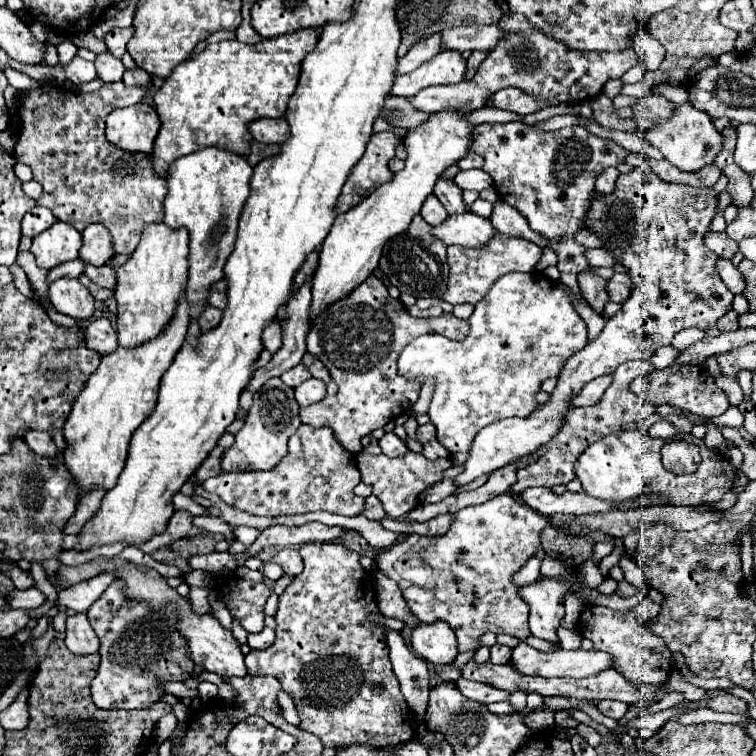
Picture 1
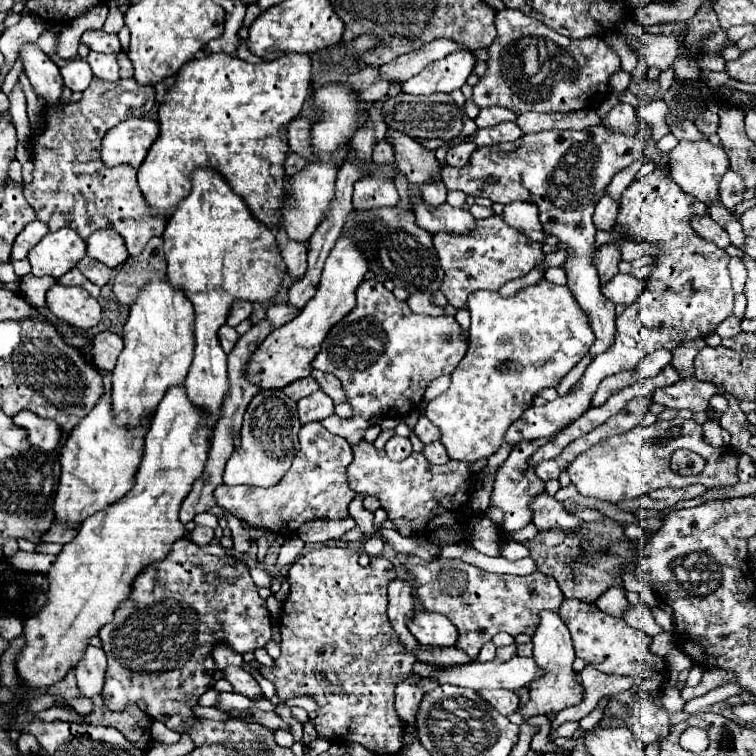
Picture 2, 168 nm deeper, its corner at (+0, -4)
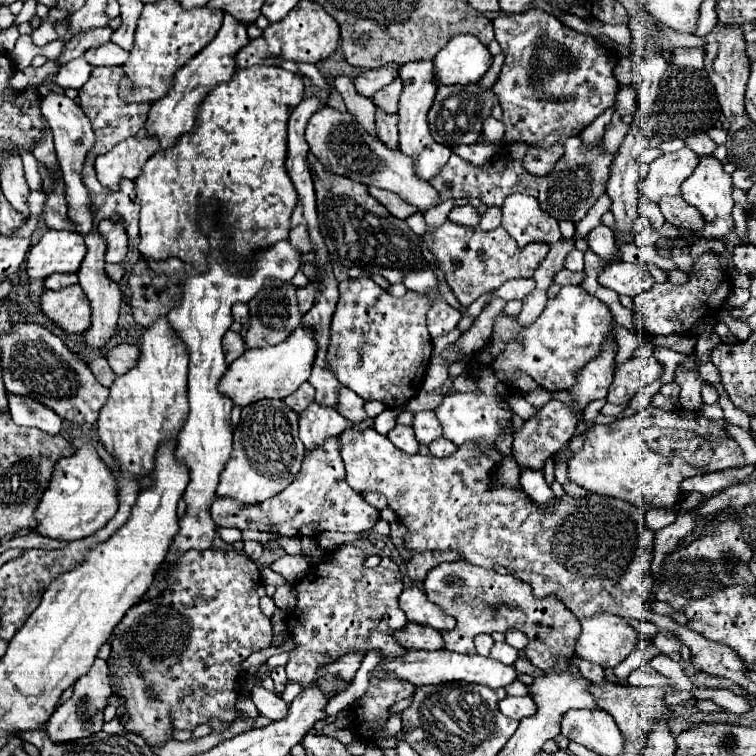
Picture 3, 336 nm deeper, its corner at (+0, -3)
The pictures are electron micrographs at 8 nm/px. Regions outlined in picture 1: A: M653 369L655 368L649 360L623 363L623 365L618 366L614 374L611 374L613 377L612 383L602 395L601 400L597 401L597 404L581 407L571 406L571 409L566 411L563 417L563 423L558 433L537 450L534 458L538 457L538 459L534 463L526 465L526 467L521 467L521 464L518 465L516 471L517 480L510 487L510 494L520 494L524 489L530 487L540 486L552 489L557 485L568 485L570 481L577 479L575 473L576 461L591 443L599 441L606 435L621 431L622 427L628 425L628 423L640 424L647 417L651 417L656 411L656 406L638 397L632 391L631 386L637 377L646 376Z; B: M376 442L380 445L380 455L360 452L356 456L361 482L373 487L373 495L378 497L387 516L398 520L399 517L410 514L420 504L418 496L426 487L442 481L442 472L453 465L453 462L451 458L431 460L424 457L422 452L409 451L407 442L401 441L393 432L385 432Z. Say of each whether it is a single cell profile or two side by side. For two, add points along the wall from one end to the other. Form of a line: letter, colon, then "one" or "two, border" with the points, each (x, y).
A: one
B: two, border (408, 450), (399, 456), (381, 454)

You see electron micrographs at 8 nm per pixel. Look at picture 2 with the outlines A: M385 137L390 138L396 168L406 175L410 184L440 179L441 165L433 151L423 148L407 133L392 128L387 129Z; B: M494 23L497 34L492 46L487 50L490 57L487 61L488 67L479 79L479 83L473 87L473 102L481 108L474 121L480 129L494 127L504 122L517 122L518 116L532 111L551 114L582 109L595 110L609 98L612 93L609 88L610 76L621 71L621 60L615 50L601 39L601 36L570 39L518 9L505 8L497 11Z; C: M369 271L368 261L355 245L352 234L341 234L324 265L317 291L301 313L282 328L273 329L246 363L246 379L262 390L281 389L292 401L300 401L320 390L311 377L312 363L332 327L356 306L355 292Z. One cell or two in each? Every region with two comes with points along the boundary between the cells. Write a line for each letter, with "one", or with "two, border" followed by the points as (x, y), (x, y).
A: one
B: two, border (481, 108), (497, 105), (505, 106), (511, 109), (517, 116)
C: two, border (310, 376), (304, 376), (290, 382), (283, 390)

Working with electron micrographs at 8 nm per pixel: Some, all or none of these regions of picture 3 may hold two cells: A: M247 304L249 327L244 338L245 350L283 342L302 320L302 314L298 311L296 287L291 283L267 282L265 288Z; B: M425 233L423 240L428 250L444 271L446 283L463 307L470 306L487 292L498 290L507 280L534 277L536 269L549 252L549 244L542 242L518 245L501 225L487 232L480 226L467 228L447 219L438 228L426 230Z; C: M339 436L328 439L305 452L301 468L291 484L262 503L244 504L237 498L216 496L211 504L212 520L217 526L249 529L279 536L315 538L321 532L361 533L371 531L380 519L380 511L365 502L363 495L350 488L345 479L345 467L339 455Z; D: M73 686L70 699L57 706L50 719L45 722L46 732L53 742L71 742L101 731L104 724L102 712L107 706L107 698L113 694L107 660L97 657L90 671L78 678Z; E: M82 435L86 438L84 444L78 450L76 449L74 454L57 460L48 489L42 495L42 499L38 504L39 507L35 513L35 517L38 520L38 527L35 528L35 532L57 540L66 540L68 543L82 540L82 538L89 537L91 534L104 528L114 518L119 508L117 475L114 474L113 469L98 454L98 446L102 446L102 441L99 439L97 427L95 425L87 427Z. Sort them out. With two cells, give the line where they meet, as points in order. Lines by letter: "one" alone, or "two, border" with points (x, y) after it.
A: one
B: one
C: one
D: one
E: one

